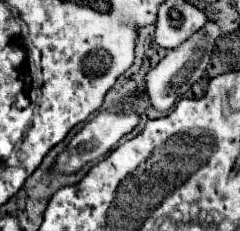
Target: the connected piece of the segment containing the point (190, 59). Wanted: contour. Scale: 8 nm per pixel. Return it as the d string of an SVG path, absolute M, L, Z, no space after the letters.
M207 20L207 24L201 30L197 30L193 36L189 36L189 40L185 40L185 44L169 50L169 54L147 74L145 92L151 98L153 108L157 108L157 110L171 108L175 104L175 100L181 94L185 94L203 76L203 72L205 72L205 68L209 64L215 40L219 36L221 36L221 28L213 20Z

